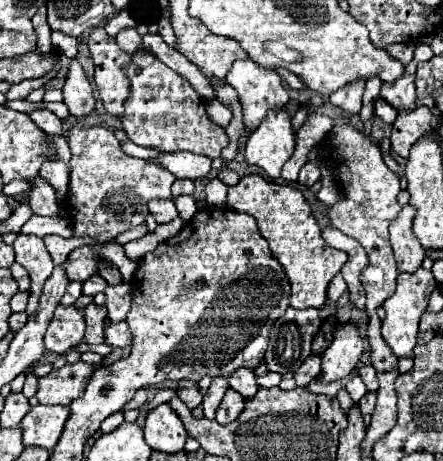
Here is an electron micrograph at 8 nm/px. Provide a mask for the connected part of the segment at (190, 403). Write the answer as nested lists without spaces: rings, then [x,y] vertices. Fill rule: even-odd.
[[[180,380],[178,382],[178,398],[188,406],[188,408],[196,408],[202,404],[202,392],[198,382],[192,380]]]

